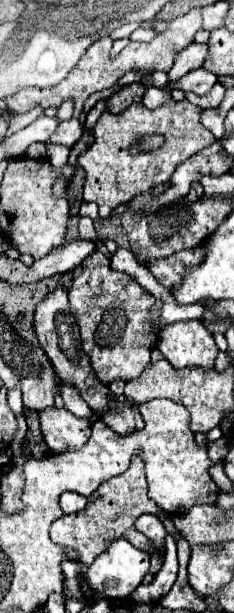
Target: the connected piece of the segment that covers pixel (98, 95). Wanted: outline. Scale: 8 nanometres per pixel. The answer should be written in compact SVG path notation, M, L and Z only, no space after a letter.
M115 85L115 87L111 87L111 89L107 89L107 91L100 91L92 94L86 100L83 111L88 113L103 97L109 97L109 95L113 95L113 93L117 93L119 89L121 89L121 85Z

